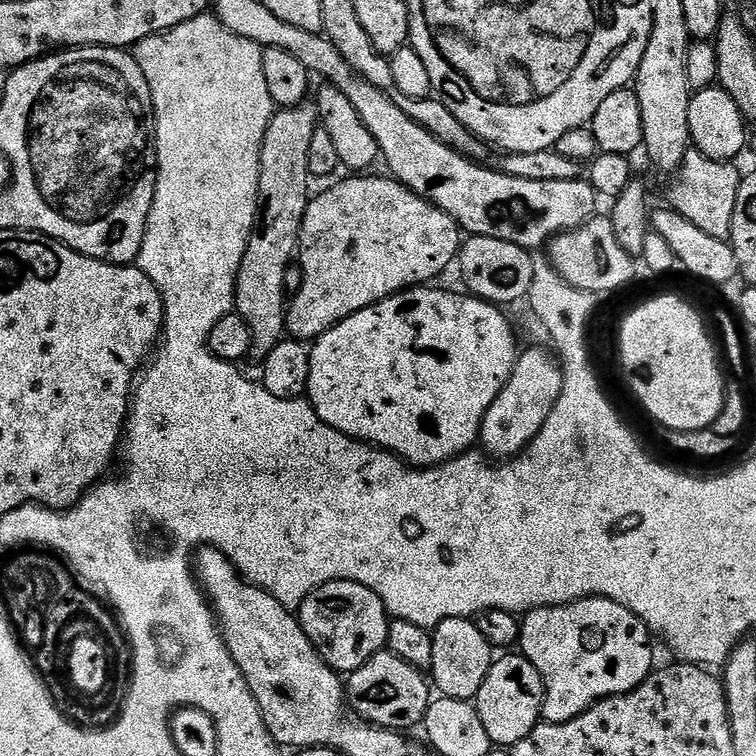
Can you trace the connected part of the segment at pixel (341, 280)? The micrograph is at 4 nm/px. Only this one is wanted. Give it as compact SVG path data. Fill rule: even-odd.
M352 174L347 178L349 180L337 179L333 188L328 188L325 192L320 192L311 197L308 201L308 209L302 222L300 231L300 247L298 249L298 268L304 271L304 281L300 284L300 289L296 292L296 297L291 297L290 303L286 308L286 332L293 340L303 340L305 342L314 342L322 334L326 334L338 322L358 314L358 310L374 306L378 302L385 300L387 296L393 296L396 292L405 292L408 288L417 286L428 286L433 283L435 276L440 276L448 267L453 267L454 261L460 255L460 245L462 243L462 229L438 206L426 202L418 194L414 194L404 184L399 184L396 180L384 176L372 176L376 174Z

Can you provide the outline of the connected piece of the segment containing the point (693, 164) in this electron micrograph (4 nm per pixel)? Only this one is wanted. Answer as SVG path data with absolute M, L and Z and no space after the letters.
M689 150L680 163L680 169L674 174L676 180L668 192L667 203L672 211L682 214L698 230L710 234L710 238L728 240L732 234L734 222L734 202L738 202L738 190L742 172L736 169L735 163L727 160L711 160L700 152Z

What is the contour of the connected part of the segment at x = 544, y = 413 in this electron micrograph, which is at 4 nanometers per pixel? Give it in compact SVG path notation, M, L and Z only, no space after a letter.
M528 348L525 352L523 349L517 355L510 382L502 386L502 394L494 398L480 424L479 447L497 461L507 462L520 455L534 437L541 435L549 427L550 410L554 410L562 394L564 370L561 361L545 348Z

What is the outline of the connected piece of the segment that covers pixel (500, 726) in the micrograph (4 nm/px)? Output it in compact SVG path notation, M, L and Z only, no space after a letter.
M504 654L501 658L493 659L490 666L490 674L486 674L486 682L482 682L482 690L478 690L476 699L474 701L476 709L478 710L478 718L482 718L482 726L486 726L486 734L490 734L493 745L496 746L511 746L522 742L522 738L526 738L526 734L530 734L536 729L536 725L541 723L542 713L544 710L544 683L542 682L542 674L538 674L538 670L534 670L534 666L527 660L523 654L515 654L516 656L506 656L510 654Z

